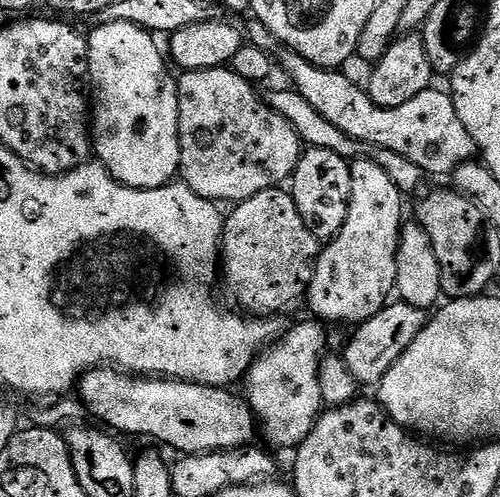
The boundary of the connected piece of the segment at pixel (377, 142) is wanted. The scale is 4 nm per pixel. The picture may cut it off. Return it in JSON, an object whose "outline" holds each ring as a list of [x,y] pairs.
{"outline":[[[285,50],[282,53],[281,60],[279,56],[279,68],[280,71],[282,68],[289,75],[290,82],[288,83],[291,88],[302,95],[327,122],[331,122],[336,129],[341,130],[351,139],[358,140],[359,143],[366,146],[395,151],[419,166],[430,177],[431,175],[448,177],[456,168],[463,166],[478,155],[477,143],[473,141],[471,134],[467,134],[467,126],[463,126],[463,122],[459,118],[459,110],[455,110],[455,102],[448,91],[440,92],[440,87],[434,86],[428,88],[423,94],[411,98],[411,102],[403,102],[403,106],[379,108],[369,96],[368,91],[362,85],[360,88],[359,85],[352,84],[344,76],[344,71],[315,66],[311,62],[307,62],[307,58],[303,58],[298,52]]]}

